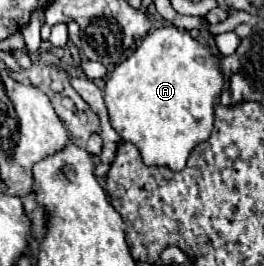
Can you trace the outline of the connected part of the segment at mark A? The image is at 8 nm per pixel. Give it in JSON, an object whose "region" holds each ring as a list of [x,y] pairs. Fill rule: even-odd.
{"region":[[[162,26],[146,34],[130,58],[120,62],[104,86],[104,102],[112,128],[132,142],[144,164],[166,164],[182,170],[196,144],[208,140],[214,122],[214,104],[222,90],[216,56],[198,44],[190,32]]]}

